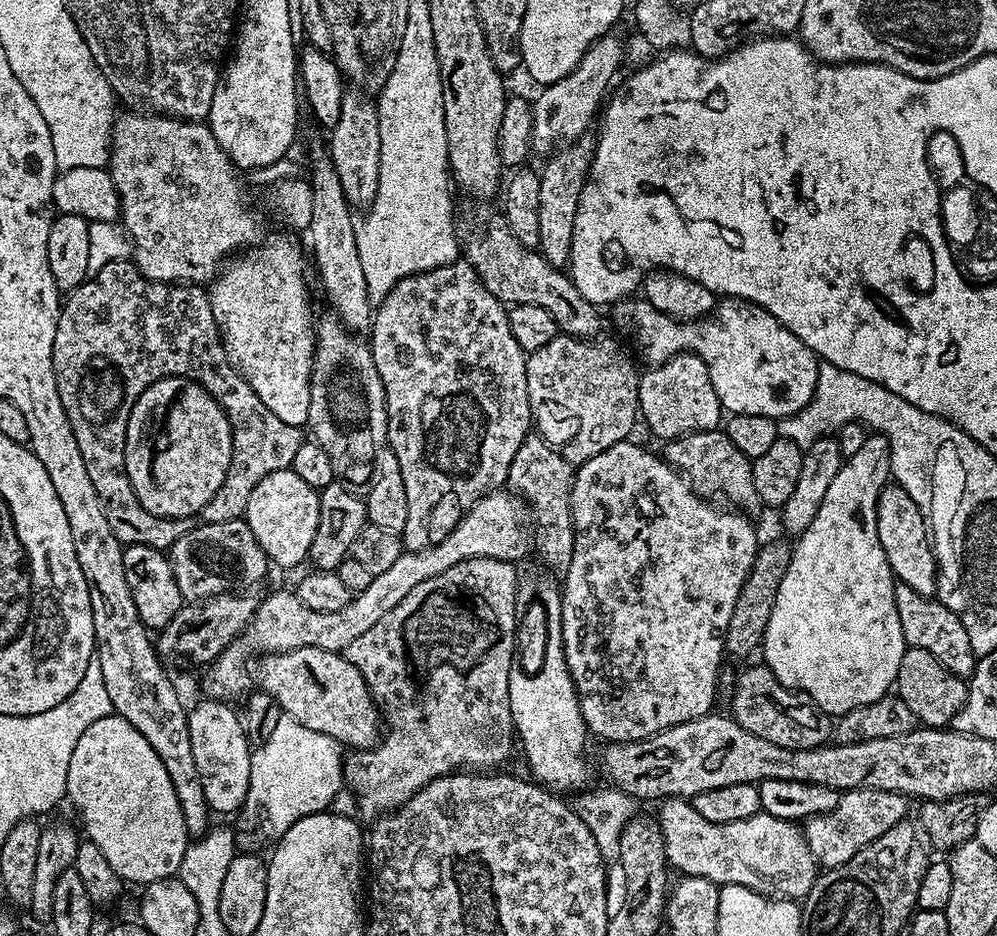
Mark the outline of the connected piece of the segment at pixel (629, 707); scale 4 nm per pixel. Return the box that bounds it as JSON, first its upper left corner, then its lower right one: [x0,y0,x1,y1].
[562,439,758,744]

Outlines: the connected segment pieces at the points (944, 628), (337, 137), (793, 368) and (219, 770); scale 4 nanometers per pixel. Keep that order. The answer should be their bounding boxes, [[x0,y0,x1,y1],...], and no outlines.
[[896,583,976,678],[326,91,382,210],[610,298,820,418],[188,698,252,813]]

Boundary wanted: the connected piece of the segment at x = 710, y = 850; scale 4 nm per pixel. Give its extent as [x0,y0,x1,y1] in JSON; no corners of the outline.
[658,798,818,902]

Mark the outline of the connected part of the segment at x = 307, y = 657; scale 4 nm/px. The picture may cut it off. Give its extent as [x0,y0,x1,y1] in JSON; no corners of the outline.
[254,648,382,750]

